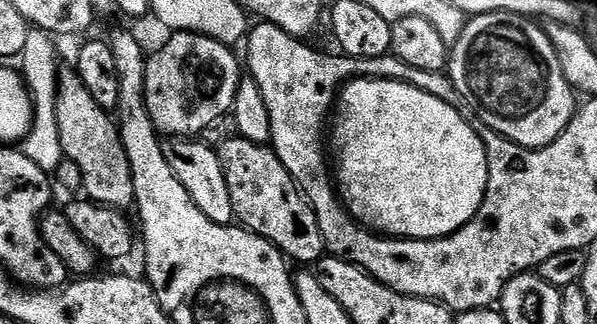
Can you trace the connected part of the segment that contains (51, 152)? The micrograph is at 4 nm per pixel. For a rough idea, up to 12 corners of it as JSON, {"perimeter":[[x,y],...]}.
{"perimeter":[[33,28],[19,71],[33,98],[23,151],[53,174],[65,160],[55,122],[57,48]]}

